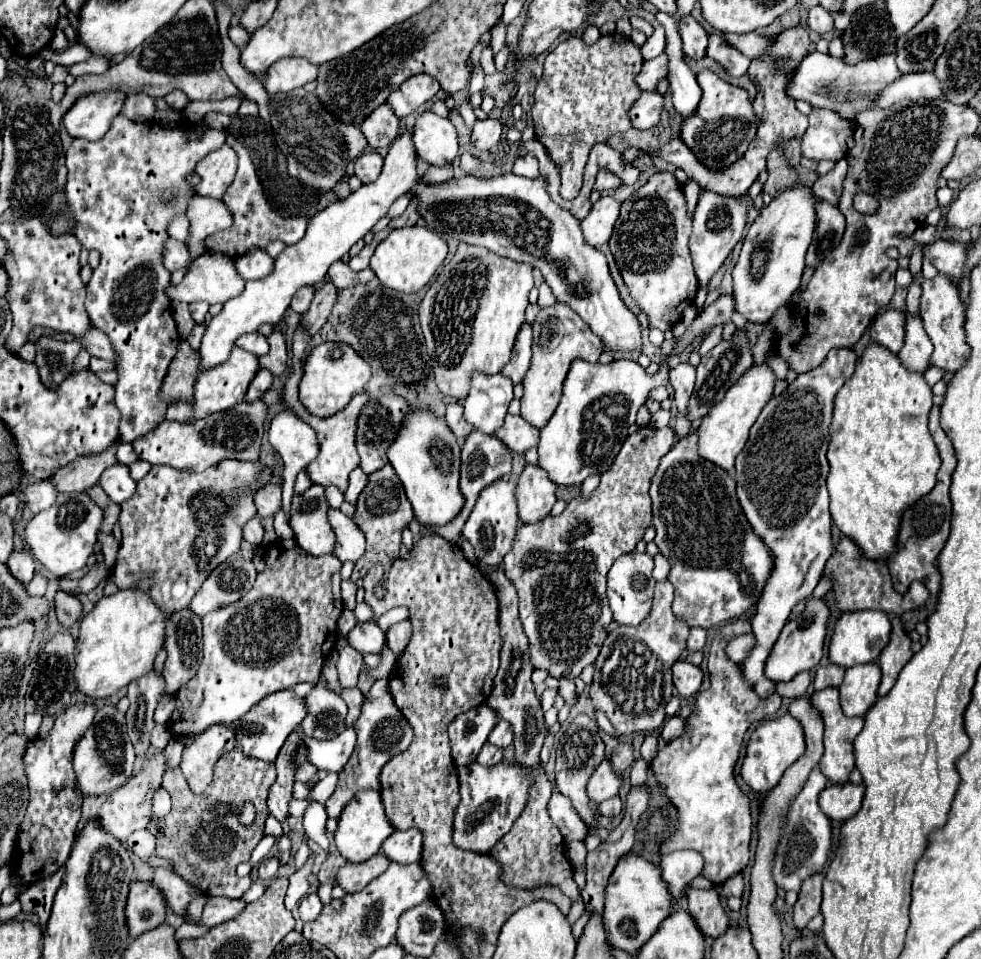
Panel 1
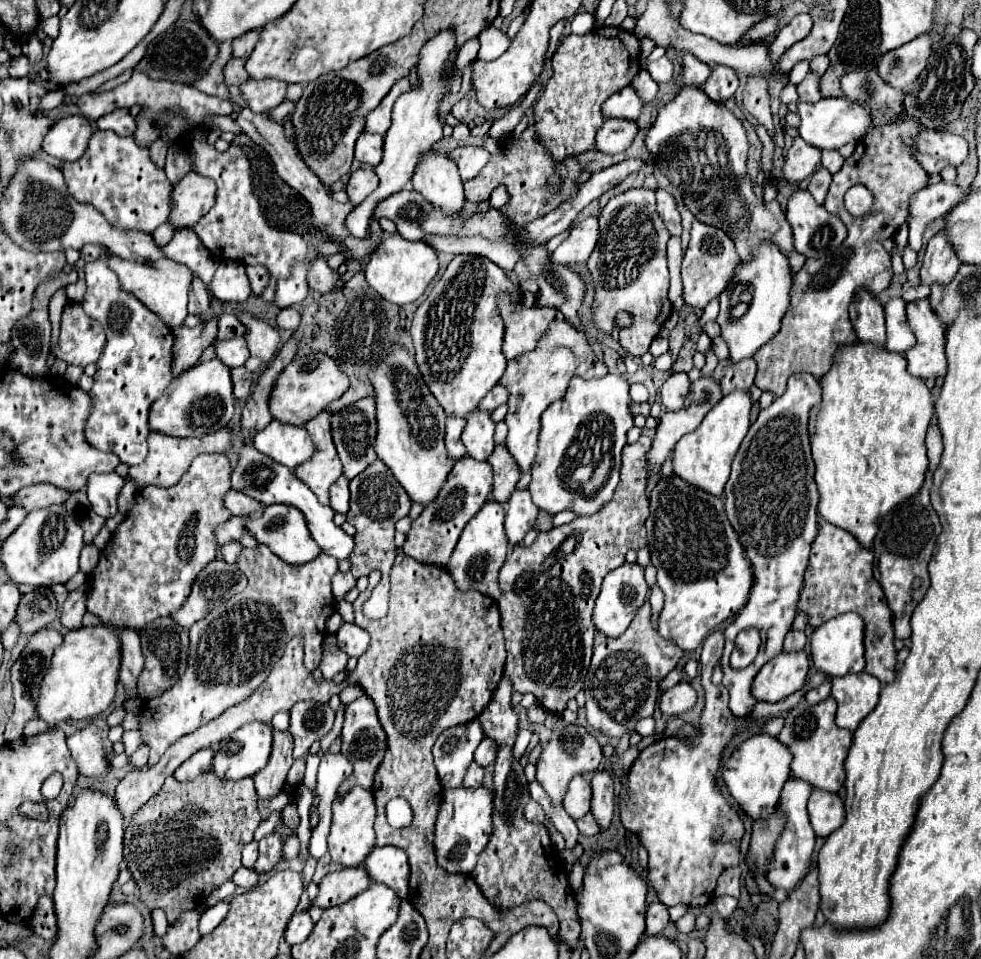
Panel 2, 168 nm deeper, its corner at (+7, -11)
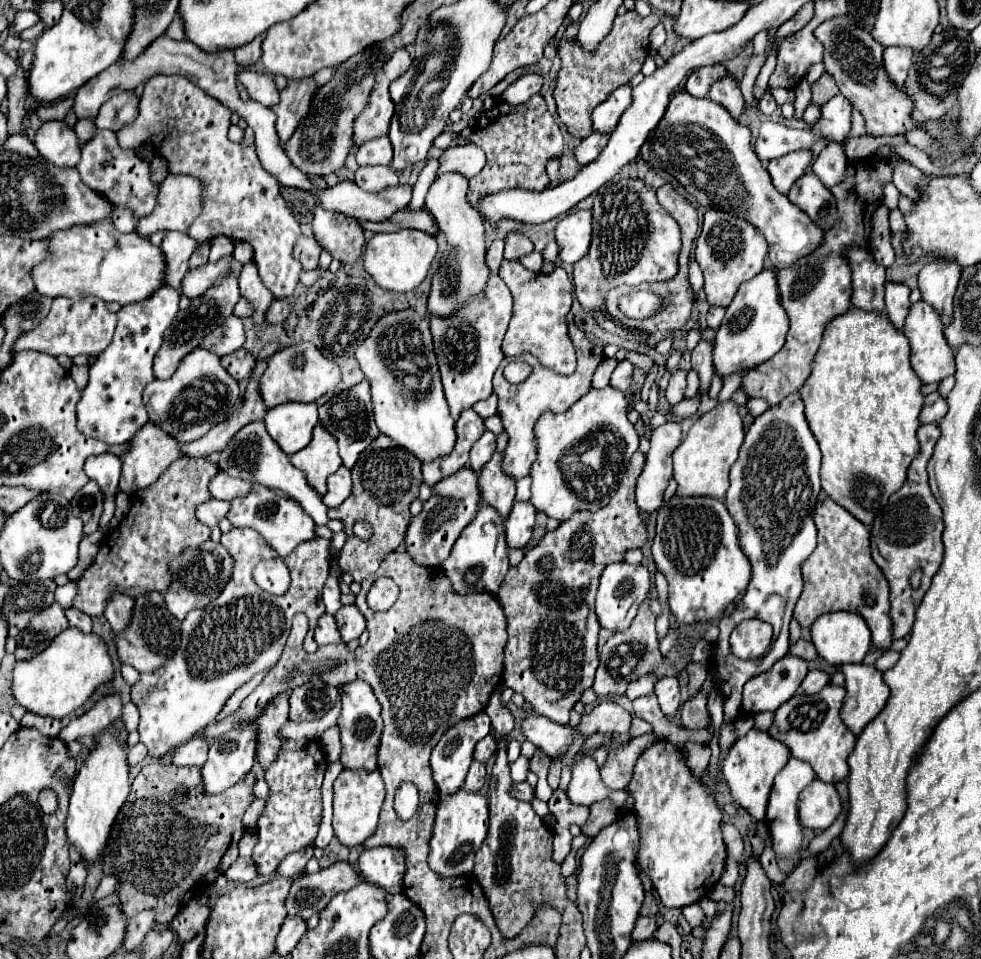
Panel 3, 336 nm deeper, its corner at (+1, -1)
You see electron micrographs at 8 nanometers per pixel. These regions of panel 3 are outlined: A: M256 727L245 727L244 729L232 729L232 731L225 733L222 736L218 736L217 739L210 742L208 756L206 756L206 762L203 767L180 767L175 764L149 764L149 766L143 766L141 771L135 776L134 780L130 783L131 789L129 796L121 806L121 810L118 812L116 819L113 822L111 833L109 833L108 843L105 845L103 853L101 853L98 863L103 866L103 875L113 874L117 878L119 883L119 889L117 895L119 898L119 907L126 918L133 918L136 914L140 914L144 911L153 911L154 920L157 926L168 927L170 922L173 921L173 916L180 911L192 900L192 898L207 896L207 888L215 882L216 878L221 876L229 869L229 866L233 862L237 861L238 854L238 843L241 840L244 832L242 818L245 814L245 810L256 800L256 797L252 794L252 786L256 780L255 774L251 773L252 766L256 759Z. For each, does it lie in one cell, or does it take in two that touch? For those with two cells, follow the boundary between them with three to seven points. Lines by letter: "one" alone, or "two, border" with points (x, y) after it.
A: two, border (200, 769), (202, 788), (210, 794), (222, 791), (250, 773)

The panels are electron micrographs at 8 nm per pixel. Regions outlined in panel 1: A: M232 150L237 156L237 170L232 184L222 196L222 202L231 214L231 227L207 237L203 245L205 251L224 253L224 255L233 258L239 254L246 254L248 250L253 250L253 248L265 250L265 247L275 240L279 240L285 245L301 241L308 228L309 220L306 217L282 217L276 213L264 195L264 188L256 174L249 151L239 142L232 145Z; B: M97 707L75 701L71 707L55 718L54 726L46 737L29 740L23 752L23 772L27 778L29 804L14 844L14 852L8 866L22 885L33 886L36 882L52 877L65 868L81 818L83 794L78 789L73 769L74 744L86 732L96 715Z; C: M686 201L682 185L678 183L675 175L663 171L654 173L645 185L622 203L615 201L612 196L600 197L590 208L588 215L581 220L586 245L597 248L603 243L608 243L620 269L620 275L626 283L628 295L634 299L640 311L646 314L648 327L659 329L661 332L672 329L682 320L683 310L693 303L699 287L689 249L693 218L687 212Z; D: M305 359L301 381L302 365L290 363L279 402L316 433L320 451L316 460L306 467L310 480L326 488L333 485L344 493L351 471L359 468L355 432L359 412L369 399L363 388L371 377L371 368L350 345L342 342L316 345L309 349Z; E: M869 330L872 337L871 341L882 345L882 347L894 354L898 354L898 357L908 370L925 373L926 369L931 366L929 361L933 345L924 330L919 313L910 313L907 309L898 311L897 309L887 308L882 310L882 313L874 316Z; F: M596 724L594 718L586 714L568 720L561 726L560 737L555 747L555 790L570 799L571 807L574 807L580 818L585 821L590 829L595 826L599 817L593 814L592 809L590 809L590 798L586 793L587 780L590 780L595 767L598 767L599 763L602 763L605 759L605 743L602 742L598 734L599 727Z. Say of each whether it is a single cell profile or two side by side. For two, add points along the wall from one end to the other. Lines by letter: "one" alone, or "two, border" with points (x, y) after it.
A: one
B: one
C: two, border (621, 203), (613, 230), (607, 242)
D: two, border (300, 381), (298, 399), (312, 414), (320, 417), (340, 410), (355, 393), (362, 392)
E: two, border (903, 311), (903, 343), (898, 353)
F: one

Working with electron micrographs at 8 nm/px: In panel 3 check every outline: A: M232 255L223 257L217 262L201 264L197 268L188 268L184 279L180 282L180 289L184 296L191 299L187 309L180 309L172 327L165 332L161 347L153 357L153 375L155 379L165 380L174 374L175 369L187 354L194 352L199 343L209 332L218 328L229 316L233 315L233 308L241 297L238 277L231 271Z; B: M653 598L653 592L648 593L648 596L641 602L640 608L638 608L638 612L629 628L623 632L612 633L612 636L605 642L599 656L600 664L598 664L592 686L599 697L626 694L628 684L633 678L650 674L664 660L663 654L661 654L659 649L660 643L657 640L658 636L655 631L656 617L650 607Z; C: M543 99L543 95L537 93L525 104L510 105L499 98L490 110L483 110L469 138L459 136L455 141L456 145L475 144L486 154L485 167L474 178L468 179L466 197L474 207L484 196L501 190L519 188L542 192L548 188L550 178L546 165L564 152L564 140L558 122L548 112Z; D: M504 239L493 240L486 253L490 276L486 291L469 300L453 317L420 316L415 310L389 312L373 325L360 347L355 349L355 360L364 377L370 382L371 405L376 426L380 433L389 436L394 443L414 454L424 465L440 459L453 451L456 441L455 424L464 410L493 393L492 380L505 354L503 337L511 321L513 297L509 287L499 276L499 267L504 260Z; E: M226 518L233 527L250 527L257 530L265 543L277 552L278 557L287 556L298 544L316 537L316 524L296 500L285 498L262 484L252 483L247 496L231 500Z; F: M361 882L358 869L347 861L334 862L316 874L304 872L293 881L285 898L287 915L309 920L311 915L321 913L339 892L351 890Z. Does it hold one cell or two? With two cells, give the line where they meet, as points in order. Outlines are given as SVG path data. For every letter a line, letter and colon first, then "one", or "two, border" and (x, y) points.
A: two, border (230, 271), (226, 272), (203, 293), (191, 299)
B: one
C: one
D: two, border (430, 315), (429, 331), (437, 359), (437, 369), (449, 413), (455, 421)
E: one
F: one

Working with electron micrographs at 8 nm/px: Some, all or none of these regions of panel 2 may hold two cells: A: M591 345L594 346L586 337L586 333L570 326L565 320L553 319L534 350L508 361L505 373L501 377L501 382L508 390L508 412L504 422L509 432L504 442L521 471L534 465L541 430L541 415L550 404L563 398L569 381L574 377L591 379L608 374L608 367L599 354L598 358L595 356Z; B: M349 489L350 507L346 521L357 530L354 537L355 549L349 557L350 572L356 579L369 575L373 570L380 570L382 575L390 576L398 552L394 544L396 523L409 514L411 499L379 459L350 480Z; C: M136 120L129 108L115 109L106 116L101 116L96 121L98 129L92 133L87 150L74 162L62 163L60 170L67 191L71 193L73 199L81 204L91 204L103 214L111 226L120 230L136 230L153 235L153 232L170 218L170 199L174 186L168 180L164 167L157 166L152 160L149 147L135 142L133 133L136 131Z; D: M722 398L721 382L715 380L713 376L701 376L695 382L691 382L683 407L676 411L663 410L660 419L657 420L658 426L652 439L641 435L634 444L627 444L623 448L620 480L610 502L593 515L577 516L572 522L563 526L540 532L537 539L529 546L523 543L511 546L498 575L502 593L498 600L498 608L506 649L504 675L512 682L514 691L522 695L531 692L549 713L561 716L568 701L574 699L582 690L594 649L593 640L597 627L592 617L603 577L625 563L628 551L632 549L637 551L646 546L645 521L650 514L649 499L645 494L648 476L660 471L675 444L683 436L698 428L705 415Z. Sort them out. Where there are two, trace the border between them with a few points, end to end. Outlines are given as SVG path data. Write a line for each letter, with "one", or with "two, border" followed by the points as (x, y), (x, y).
A: one
B: one
C: two, border (98, 129), (110, 129), (118, 135), (132, 136)
D: two, border (652, 439), (646, 455), (648, 475)

